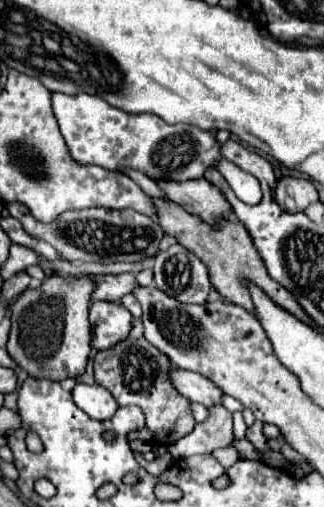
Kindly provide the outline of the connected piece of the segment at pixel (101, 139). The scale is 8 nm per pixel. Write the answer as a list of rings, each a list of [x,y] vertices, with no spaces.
[[[52,93],[52,111],[70,157],[82,165],[100,165],[108,171],[138,169],[152,181],[198,179],[208,167],[218,167],[238,199],[248,205],[256,205],[262,199],[258,179],[220,155],[216,131],[204,131],[188,123],[168,125],[156,115],[126,115],[124,111],[114,111],[114,107],[110,107],[98,95],[88,93]]]

